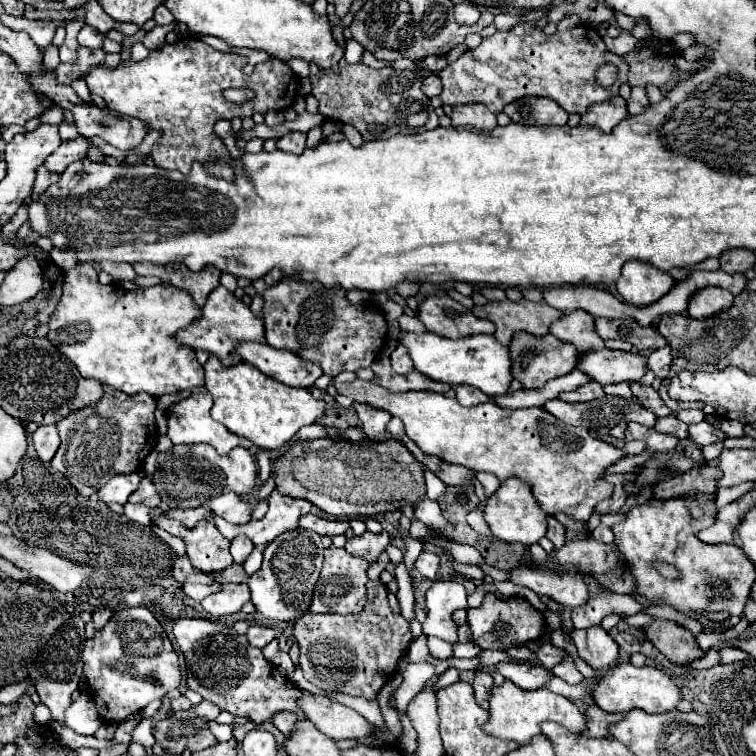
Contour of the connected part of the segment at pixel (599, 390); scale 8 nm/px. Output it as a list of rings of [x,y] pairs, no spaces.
[[[589,381],[587,385],[575,389],[575,391],[569,391],[569,393],[561,393],[559,399],[563,401],[571,401],[571,403],[583,403],[583,401],[593,401],[593,399],[599,399],[603,397],[605,391],[603,391],[603,385],[599,385],[597,381]]]

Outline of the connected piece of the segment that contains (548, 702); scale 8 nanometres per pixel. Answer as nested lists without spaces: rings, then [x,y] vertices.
[[[505,679],[505,683],[493,685],[489,703],[489,719],[485,721],[483,731],[499,739],[517,741],[519,745],[525,745],[533,735],[539,735],[539,725],[543,721],[555,721],[571,733],[581,733],[585,729],[585,715],[575,707],[575,703],[549,691],[549,687],[541,687],[539,691],[525,691]]]

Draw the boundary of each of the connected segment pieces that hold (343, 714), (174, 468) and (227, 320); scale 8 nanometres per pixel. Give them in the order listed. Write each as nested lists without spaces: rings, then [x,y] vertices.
[[[303,693],[297,705],[321,733],[335,741],[369,737],[373,733],[373,725],[367,723],[359,713],[325,695]]]
[[[207,443],[195,445],[173,445],[169,453],[157,455],[155,473],[151,475],[157,491],[161,493],[163,503],[169,507],[197,507],[203,505],[207,499],[233,491],[237,495],[249,495],[255,487],[257,479],[257,465],[255,457],[245,447],[233,447],[227,455],[219,455]]]
[[[219,285],[217,289],[211,291],[211,295],[203,307],[203,315],[199,319],[191,321],[185,329],[181,329],[175,335],[175,339],[189,345],[191,349],[205,349],[205,351],[217,355],[223,365],[235,365],[235,363],[243,361],[237,355],[237,345],[241,345],[245,341],[265,343],[265,327],[263,327],[263,317],[255,317],[251,313],[249,305],[245,305],[231,291],[227,291],[223,285]]]

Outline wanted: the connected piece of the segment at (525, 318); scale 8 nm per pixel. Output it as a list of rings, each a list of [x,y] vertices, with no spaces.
[[[489,301],[483,307],[471,309],[475,317],[489,319],[495,323],[495,337],[509,345],[513,333],[527,331],[531,335],[547,335],[549,325],[563,317],[559,309],[549,307],[547,303],[533,303],[533,301]]]

